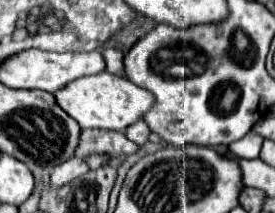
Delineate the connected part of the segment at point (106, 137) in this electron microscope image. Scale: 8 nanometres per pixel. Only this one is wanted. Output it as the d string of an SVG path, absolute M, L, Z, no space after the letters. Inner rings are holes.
M81 130L81 142L77 146L77 156L93 156L93 154L111 154L125 158L135 154L139 146L131 142L123 132L111 130Z

